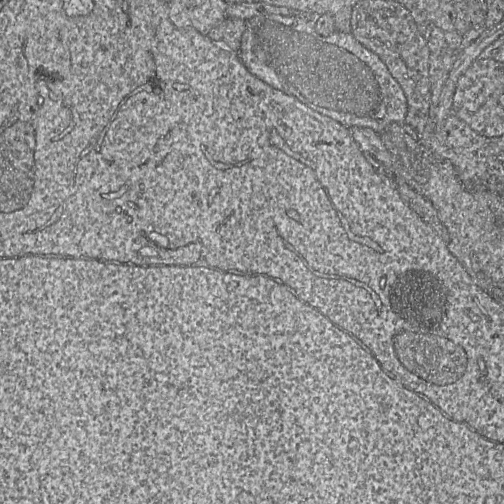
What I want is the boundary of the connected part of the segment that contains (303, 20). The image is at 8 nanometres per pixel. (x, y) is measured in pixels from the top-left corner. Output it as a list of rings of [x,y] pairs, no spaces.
[[[284,12],[266,16],[258,16],[250,19],[246,23],[242,45],[238,50],[238,55],[242,63],[255,77],[262,80],[266,84],[299,97],[319,111],[331,115],[331,117],[338,119],[346,125],[363,126],[373,131],[382,133],[391,132],[396,128],[403,127],[406,124],[407,100],[403,90],[395,80],[389,67],[371,48],[362,43],[354,34],[346,34],[341,32],[335,32],[329,36],[320,34],[317,30],[316,20],[313,17],[318,16],[307,16],[306,13],[299,12]]]

